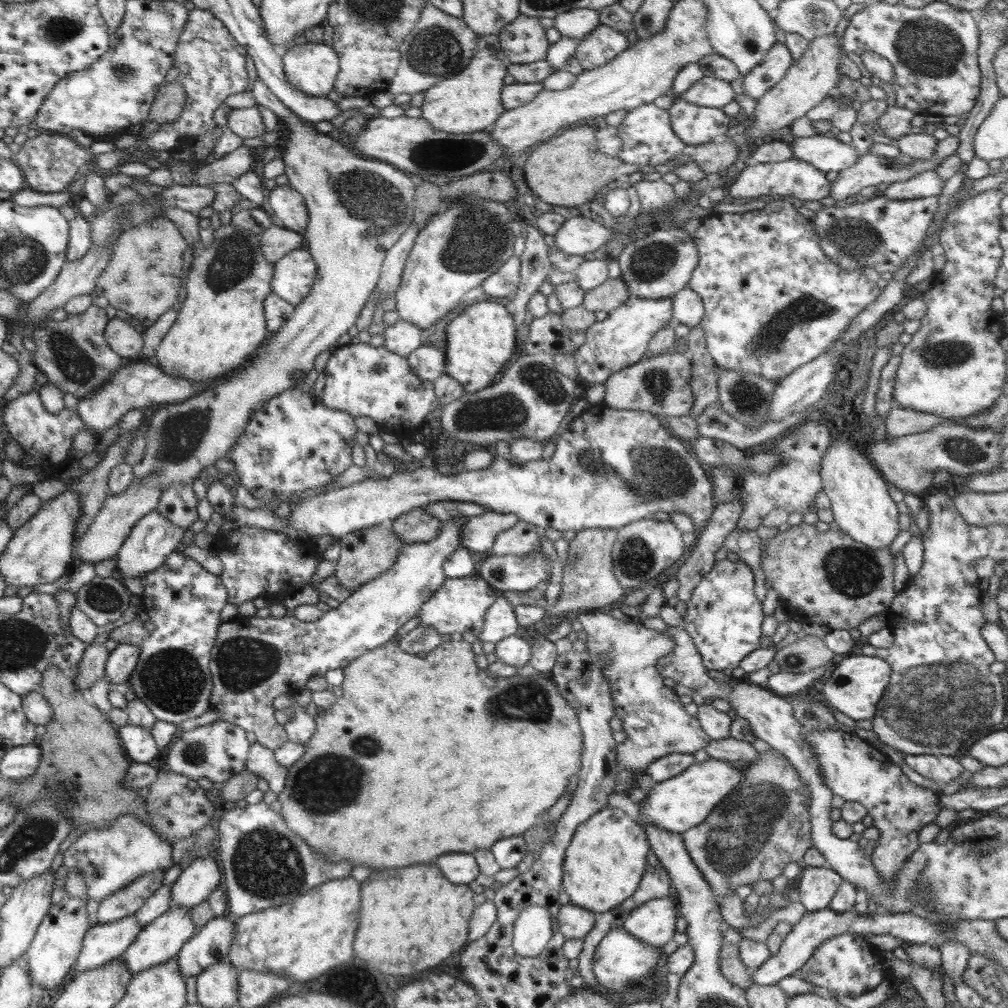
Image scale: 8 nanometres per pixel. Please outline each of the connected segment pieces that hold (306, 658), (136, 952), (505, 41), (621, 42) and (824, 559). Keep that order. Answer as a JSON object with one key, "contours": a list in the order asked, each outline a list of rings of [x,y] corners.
{"contours":[[[[450,521],[444,523],[440,535],[435,540],[424,543],[404,543],[394,564],[386,572],[371,581],[362,583],[345,602],[340,603],[338,608],[324,613],[314,622],[302,622],[296,617],[286,615],[281,618],[272,616],[261,618],[255,615],[239,617],[220,624],[209,664],[213,682],[210,706],[218,716],[216,720],[232,722],[245,731],[254,732],[257,742],[272,751],[284,745],[289,738],[284,726],[276,721],[274,717],[276,709],[272,705],[276,698],[276,678],[278,682],[288,684],[291,693],[297,692],[305,688],[310,677],[324,676],[328,670],[346,668],[352,660],[360,658],[374,648],[380,648],[382,644],[392,640],[392,637],[396,637],[398,629],[411,618],[417,617],[420,608],[445,582],[444,563],[461,545],[459,532],[460,527],[456,526],[456,522]]],[[[171,906],[164,914],[156,917],[156,920],[143,926],[132,945],[124,952],[121,958],[127,966],[128,973],[131,973],[131,976],[136,976],[137,973],[149,970],[153,966],[165,964],[176,958],[183,945],[196,932],[196,926],[192,922],[192,910]]],[[[524,14],[498,34],[500,50],[512,64],[531,64],[545,60],[549,48],[546,31],[539,20]]],[[[600,24],[581,40],[575,58],[582,69],[590,71],[609,64],[628,48],[626,35]]],[[[801,523],[786,532],[778,532],[768,540],[766,553],[762,554],[761,568],[771,587],[778,592],[780,604],[791,618],[810,624],[820,624],[830,629],[858,628],[868,618],[887,612],[897,594],[894,591],[895,557],[888,549],[873,550],[855,542],[840,530],[818,532],[814,525]]]]}

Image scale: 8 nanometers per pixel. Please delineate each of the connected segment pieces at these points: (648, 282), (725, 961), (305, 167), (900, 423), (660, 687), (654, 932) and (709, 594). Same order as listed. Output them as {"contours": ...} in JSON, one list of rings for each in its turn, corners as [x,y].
{"contours":[[[[655,228],[654,232],[628,243],[616,259],[622,269],[620,279],[626,284],[629,296],[671,298],[686,287],[698,263],[698,248],[693,240],[684,228]]],[[[724,942],[719,956],[721,974],[732,985],[738,986],[742,991],[745,991],[755,984],[753,980],[754,970],[742,963],[738,944]]],[[[260,77],[256,78],[252,86],[252,94],[257,105],[272,110],[280,124],[286,123],[290,131],[288,139],[283,142],[282,157],[286,165],[284,172],[288,177],[288,184],[304,197],[308,210],[308,224],[302,235],[305,247],[317,267],[316,280],[308,295],[294,307],[292,316],[260,344],[260,349],[256,351],[252,361],[246,363],[244,369],[238,369],[234,375],[227,375],[226,381],[200,389],[198,393],[180,403],[157,406],[149,418],[145,419],[142,426],[145,431],[146,451],[142,461],[132,466],[133,478],[140,483],[153,479],[160,491],[177,485],[192,485],[200,476],[203,477],[207,466],[215,465],[236,446],[236,440],[243,434],[252,412],[256,412],[256,408],[264,404],[264,400],[270,400],[280,392],[294,387],[292,376],[307,375],[310,370],[314,370],[316,356],[324,350],[329,350],[342,334],[346,334],[356,324],[360,310],[364,308],[378,283],[387,250],[408,230],[408,226],[413,224],[416,189],[409,174],[392,164],[351,150],[341,142],[318,132],[316,128],[314,130],[293,114],[290,108],[284,106]]],[[[893,405],[885,419],[885,432],[888,438],[893,439],[906,434],[928,431],[928,428],[940,423],[940,421],[952,422],[952,420],[938,418],[934,414],[916,412],[915,410]]],[[[606,610],[583,611],[574,614],[573,619],[580,621],[582,628],[586,631],[587,640],[585,644],[590,650],[590,654],[596,660],[606,658],[609,661],[602,667],[602,676],[608,680],[608,688],[610,688],[612,702],[614,702],[614,714],[620,718],[622,731],[626,734],[626,739],[617,746],[616,750],[620,772],[618,772],[618,783],[614,787],[614,794],[628,796],[628,788],[632,788],[632,784],[636,784],[636,776],[640,776],[642,772],[645,772],[648,764],[668,754],[693,755],[693,753],[704,749],[711,738],[702,730],[697,717],[688,714],[684,709],[684,705],[680,703],[679,695],[681,690],[665,681],[657,671],[656,662],[664,656],[670,656],[672,648],[676,648],[676,639],[672,639],[672,635],[653,631],[642,625],[640,621],[634,621],[633,619],[616,620],[616,618],[609,616]]],[[[669,897],[654,898],[627,914],[622,927],[648,945],[663,949],[674,939],[678,917],[676,900]]],[[[727,558],[715,561],[710,572],[694,588],[686,606],[688,611],[682,627],[692,637],[707,670],[738,668],[745,656],[760,647],[765,616],[762,603],[754,594],[752,569],[744,561],[733,562]]]]}

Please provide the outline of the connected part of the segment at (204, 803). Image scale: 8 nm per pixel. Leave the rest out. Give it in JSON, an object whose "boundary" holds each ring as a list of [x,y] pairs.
{"boundary":[[[162,770],[149,786],[149,790],[150,794],[146,797],[146,807],[152,817],[152,827],[158,836],[168,844],[188,838],[202,827],[210,824],[214,814],[214,806],[208,800],[206,790],[196,780],[177,772]]]}

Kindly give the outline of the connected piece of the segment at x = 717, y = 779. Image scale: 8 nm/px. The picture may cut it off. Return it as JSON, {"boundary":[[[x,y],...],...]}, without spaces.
{"boundary":[[[709,758],[703,762],[691,764],[680,774],[659,783],[653,783],[646,799],[638,807],[638,824],[654,824],[672,834],[682,834],[689,828],[703,823],[710,811],[722,802],[724,797],[732,795],[744,777],[742,768],[728,760]]]}

